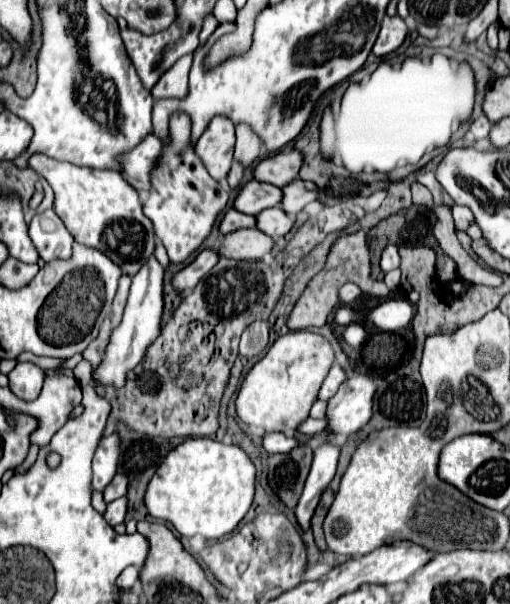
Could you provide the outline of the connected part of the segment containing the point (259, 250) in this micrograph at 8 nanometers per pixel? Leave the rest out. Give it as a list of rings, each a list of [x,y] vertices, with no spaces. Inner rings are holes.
[[[239,229],[235,233],[225,235],[225,241],[219,245],[219,255],[229,259],[247,259],[257,261],[263,259],[263,255],[271,253],[275,245],[275,239],[267,237],[265,233],[259,233],[259,229]]]

